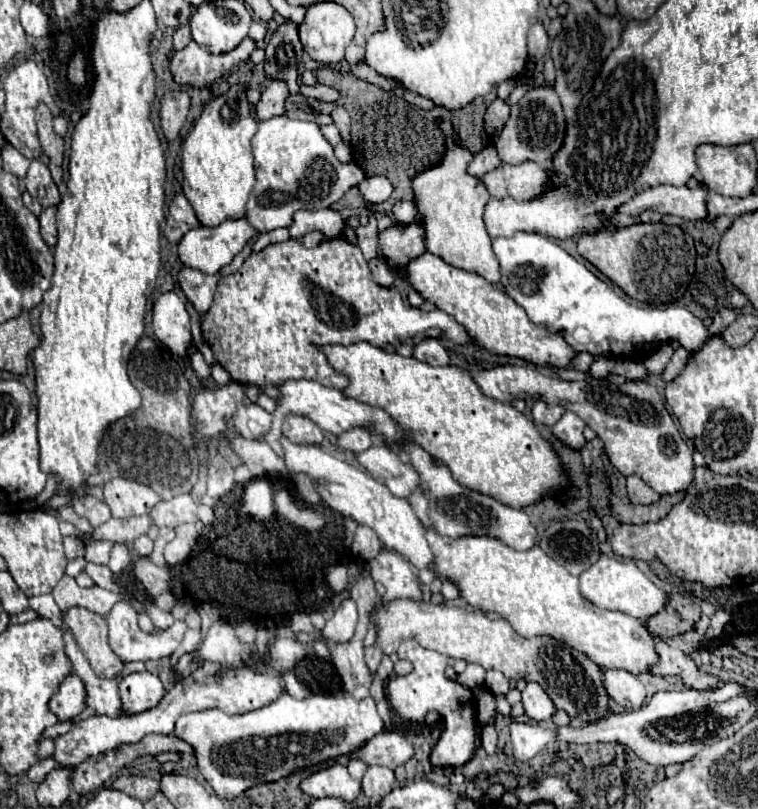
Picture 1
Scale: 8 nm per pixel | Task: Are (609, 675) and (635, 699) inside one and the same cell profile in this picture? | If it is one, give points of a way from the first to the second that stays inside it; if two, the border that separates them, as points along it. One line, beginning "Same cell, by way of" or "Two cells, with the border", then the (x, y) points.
Same cell, by way of (623, 689)

